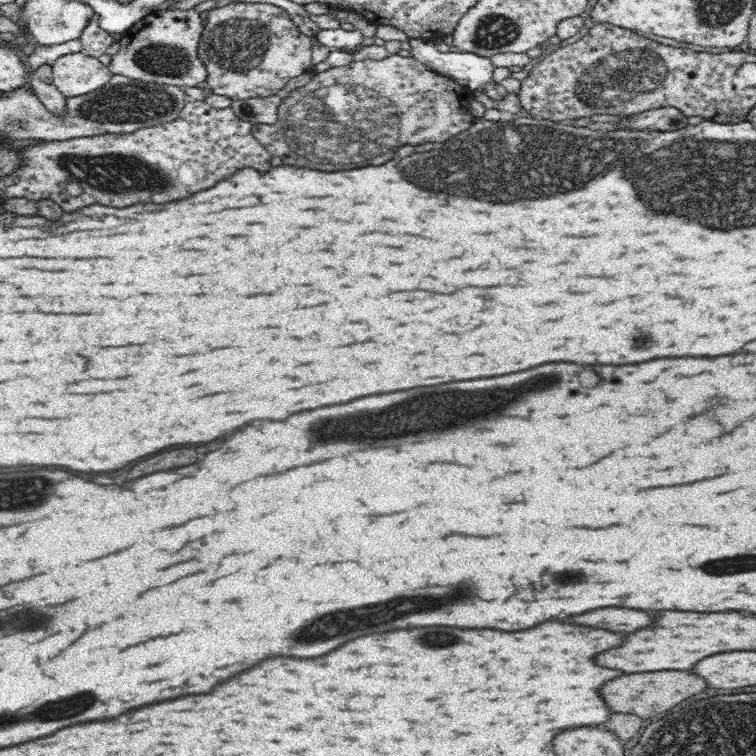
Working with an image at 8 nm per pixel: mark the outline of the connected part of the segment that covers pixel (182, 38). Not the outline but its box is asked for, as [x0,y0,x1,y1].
[109,10,206,87]

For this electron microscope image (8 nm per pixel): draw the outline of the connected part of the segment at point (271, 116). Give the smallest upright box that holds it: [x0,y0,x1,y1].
[230,95,281,126]

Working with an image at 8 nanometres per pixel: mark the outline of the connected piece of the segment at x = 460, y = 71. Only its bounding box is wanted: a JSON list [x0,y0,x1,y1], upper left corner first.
[409,39,494,92]

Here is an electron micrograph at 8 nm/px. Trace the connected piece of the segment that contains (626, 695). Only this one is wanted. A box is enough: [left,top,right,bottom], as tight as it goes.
[600,670,708,723]

